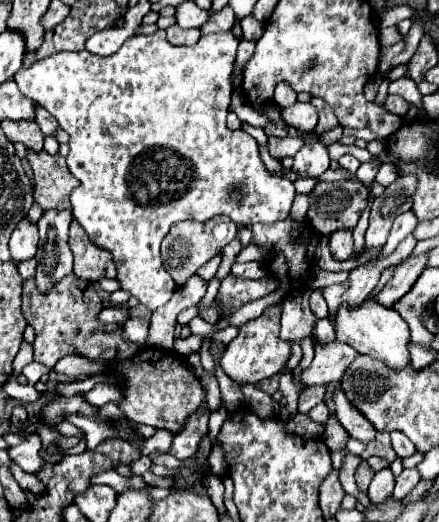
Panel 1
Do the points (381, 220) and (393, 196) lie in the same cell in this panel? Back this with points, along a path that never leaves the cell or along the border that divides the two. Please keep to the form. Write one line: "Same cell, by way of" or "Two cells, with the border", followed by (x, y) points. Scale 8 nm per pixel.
Same cell, by way of (379, 220), (376, 209)

